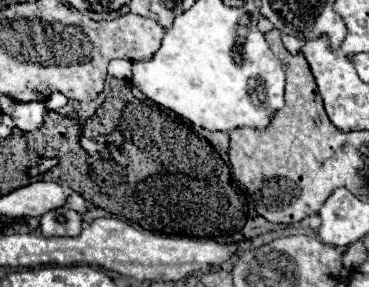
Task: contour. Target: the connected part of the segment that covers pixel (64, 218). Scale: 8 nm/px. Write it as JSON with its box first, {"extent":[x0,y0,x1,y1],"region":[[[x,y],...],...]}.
{"extent":[39,206,83,236],"region":[[[63,206],[45,212],[41,216],[39,230],[43,236],[79,236],[81,226],[83,226],[81,214]]]}

